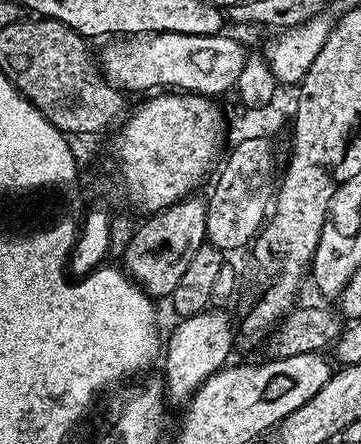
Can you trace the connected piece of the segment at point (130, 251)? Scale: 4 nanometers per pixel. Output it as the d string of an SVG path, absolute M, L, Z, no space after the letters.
M192 194L186 200L178 201L159 212L152 212L146 217L144 224L140 223L135 229L133 238L125 250L121 261L122 267L128 276L152 298L170 297L173 290L177 290L177 282L181 282L181 274L185 274L185 269L193 259L193 254L201 250L201 246L207 239L205 230L205 214L207 213L206 199L199 194Z

